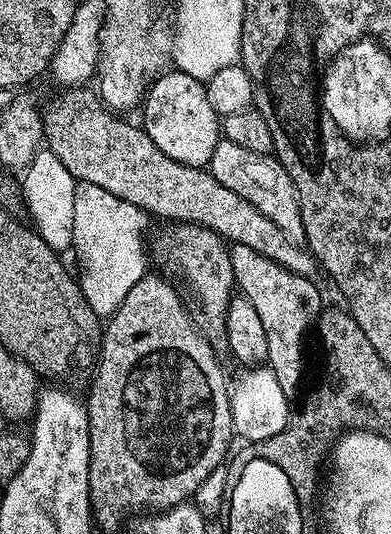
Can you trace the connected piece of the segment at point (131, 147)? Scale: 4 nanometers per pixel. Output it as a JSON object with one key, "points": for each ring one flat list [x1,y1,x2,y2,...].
{"points":[[79,86,66,90,62,94,65,96,55,100,43,115,48,150,59,157,76,182,97,185,150,216,159,215,163,221,199,223,230,244,247,245,247,249,263,253,263,257,291,269,296,275,308,279,316,276,319,264,312,251,302,249,289,239,271,217,263,217,251,201,239,197,227,185,219,185,208,169,183,165,167,157,144,129,136,131,101,102,96,90,85,90,89,89]]}

